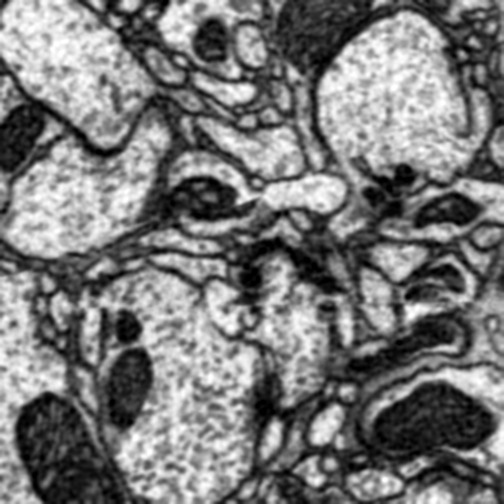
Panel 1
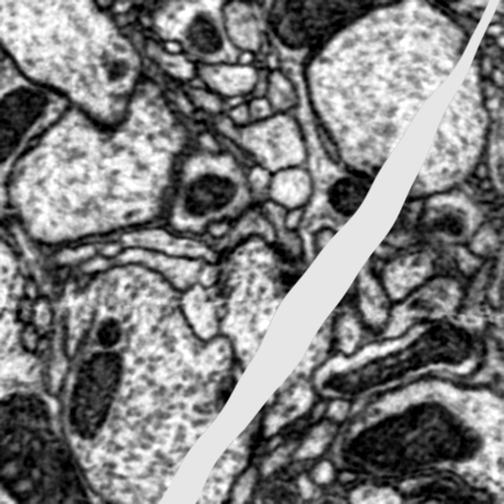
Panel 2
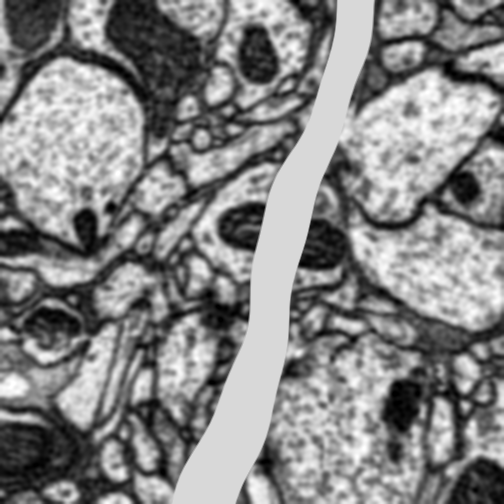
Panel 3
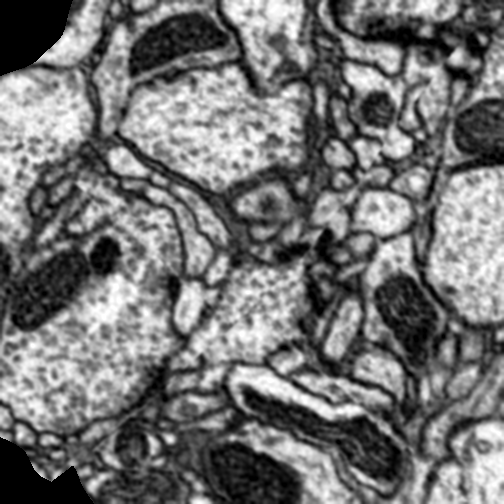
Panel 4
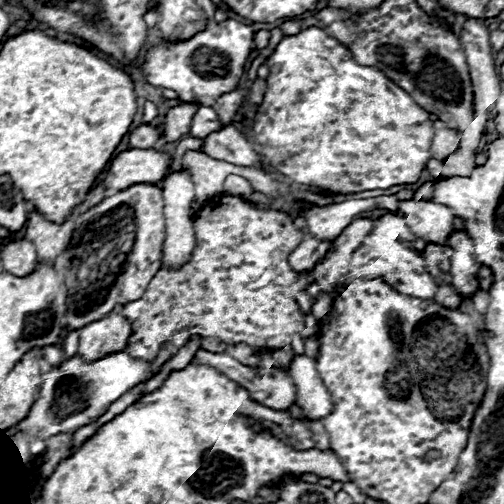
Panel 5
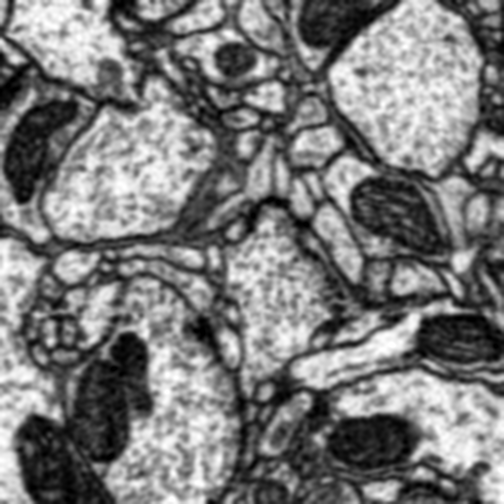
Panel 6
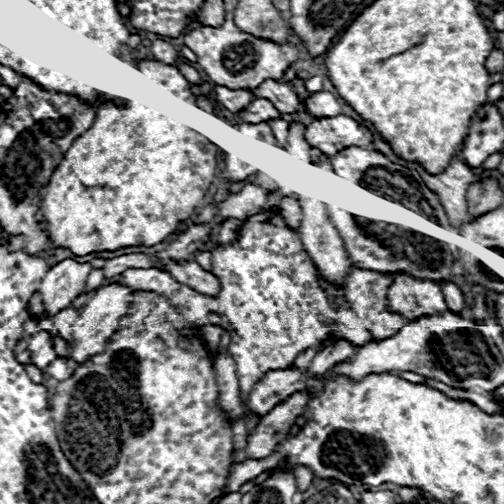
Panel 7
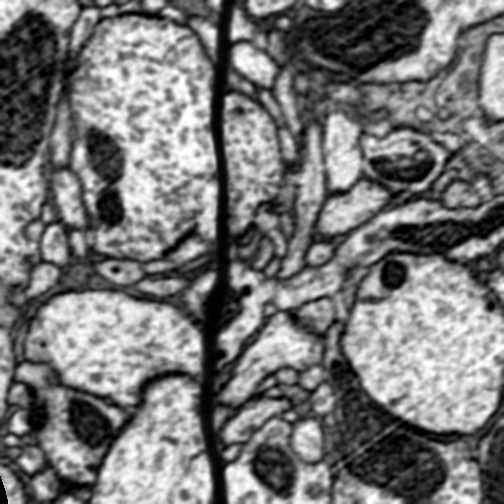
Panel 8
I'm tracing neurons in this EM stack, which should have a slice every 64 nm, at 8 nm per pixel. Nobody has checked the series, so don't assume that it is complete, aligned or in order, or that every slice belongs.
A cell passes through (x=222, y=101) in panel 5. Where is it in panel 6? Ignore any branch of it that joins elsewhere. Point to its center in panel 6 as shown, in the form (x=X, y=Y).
(x=223, y=99)

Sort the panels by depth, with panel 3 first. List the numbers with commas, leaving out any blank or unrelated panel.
3, 8, 1, 2, 4, 6, 7, 5

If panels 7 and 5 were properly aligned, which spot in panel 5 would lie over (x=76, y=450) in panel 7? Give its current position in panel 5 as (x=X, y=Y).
(x=467, y=385)

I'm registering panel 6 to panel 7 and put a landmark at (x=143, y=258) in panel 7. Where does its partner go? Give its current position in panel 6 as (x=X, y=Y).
(x=148, y=250)

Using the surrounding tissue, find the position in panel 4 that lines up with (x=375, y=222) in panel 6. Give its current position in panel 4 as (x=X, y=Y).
(x=390, y=311)

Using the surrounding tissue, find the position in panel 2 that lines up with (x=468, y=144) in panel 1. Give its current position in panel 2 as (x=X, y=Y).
(x=468, y=159)

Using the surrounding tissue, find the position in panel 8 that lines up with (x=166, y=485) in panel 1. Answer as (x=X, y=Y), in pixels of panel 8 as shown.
(x=108, y=44)

